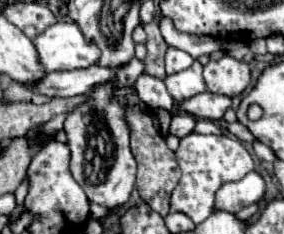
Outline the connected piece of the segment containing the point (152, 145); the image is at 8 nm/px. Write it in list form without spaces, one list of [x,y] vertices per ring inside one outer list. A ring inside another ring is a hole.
[[[125,105],[125,121],[131,131],[131,153],[137,161],[137,191],[141,199],[159,211],[163,217],[169,213],[171,191],[179,183],[179,165],[175,161],[175,153],[165,145],[165,139],[153,125],[153,115],[143,105]]]

